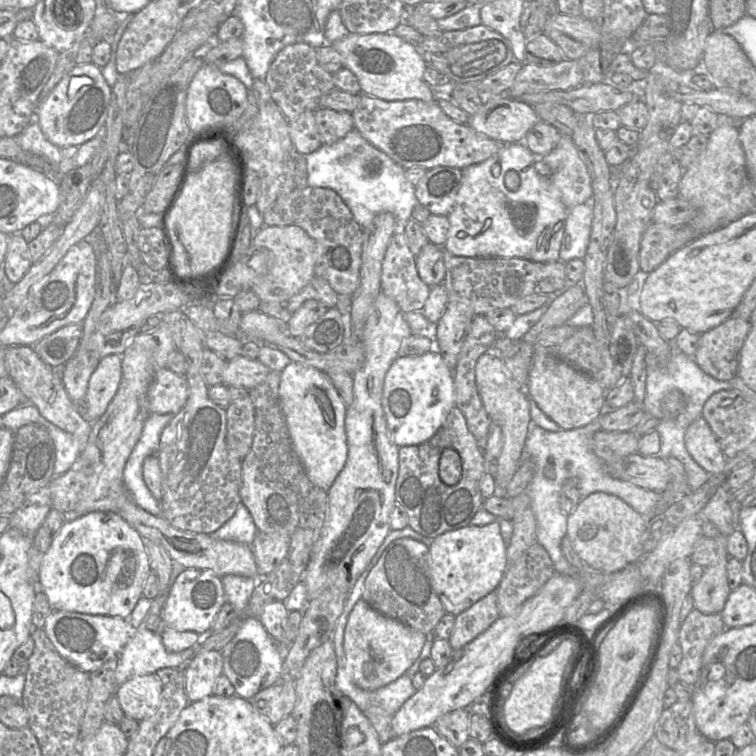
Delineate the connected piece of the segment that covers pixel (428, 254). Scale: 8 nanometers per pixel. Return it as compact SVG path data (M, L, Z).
M427 243L416 256L416 267L421 280L431 288L444 282L444 247Z

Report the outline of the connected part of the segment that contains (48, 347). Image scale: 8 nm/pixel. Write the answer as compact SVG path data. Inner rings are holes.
M70 324L39 340L32 349L46 364L62 368L76 353L82 336L82 324Z

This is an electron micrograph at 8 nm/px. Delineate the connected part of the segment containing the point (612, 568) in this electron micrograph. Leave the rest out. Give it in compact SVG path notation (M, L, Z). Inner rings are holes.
M595 492L582 498L568 515L566 536L586 565L605 574L614 574L644 558L643 536L646 529L647 518L623 500Z

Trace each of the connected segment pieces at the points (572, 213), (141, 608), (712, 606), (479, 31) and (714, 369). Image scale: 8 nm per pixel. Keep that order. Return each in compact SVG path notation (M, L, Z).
M593 197L584 204L568 210L559 259L564 263L583 259L590 240L593 220Z
M142 596L129 616L129 623L136 630L118 656L118 664L114 673L116 688L136 676L155 674L158 670L165 668L184 667L196 654L197 647L179 653L168 651L162 642L160 632L152 632L143 627L151 604L151 599Z
M720 533L714 539L717 542L717 562L705 567L702 577L692 584L690 591L694 608L704 614L719 614L731 592L726 571L729 557L727 537Z
M485 25L427 36L416 49L428 66L446 74L451 81L464 84L480 82L515 60L512 46L503 35Z
M730 317L700 335L694 360L706 374L716 380L731 381L738 376L740 351L751 327L750 320Z

